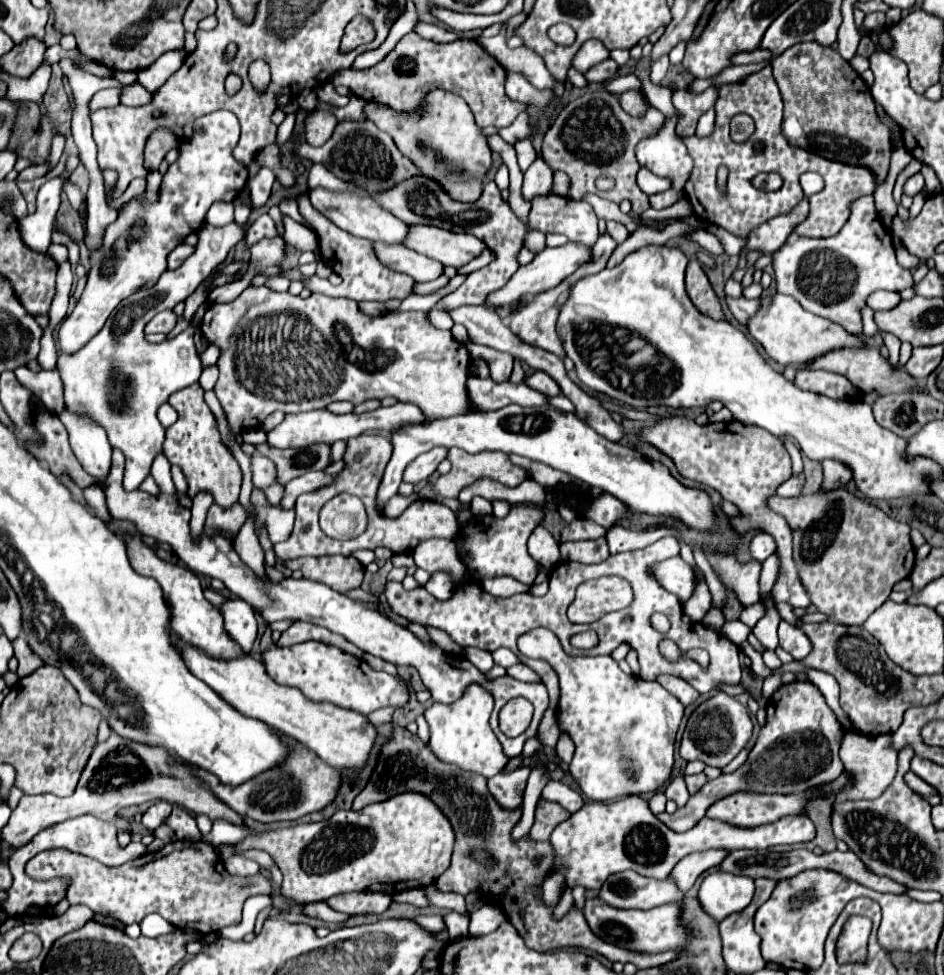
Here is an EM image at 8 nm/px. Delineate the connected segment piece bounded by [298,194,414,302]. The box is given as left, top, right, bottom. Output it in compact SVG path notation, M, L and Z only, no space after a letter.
M300 196L298 198L298 208L300 214L314 226L316 234L318 234L318 242L320 242L320 252L322 252L322 262L328 264L336 274L342 276L342 284L338 288L332 288L328 292L328 296L336 296L336 298L350 298L356 302L362 300L376 300L376 302L386 302L390 298L406 298L408 294L412 294L412 286L414 280L408 278L406 274L396 274L394 270L388 270L386 266L380 266L376 254L372 254L372 242L356 238L344 230L340 230L338 226L332 226L328 222L328 218L324 218L310 202L308 196Z

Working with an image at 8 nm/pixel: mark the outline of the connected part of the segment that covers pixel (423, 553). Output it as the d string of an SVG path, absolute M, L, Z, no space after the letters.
M428 538L428 540L422 540L414 548L412 558L418 568L431 574L436 571L450 572L453 575L454 585L460 584L468 576L466 566L458 558L454 539Z

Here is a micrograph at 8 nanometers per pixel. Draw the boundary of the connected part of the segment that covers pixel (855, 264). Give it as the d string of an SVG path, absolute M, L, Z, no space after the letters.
M862 196L850 204L848 222L842 230L828 238L806 238L792 232L782 248L772 254L776 288L800 302L800 306L816 316L824 316L844 330L862 332L860 308L874 290L912 288L912 272L896 262L890 230L876 214L874 198Z

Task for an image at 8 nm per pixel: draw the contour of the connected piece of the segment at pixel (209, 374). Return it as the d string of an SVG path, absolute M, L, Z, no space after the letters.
M212 366L212 368L204 370L198 382L200 382L200 386L202 386L204 390L212 390L212 388L214 388L214 384L216 384L216 366Z

